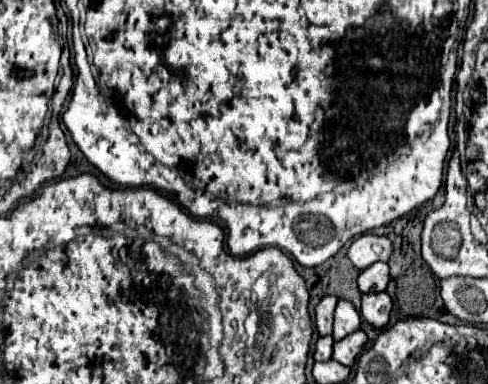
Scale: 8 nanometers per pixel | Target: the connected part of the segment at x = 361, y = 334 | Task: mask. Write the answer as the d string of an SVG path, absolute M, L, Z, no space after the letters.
M356 330L350 336L342 338L340 342L334 342L332 358L338 360L340 364L352 366L358 360L358 356L364 352L366 344L368 344L368 334L364 330Z

